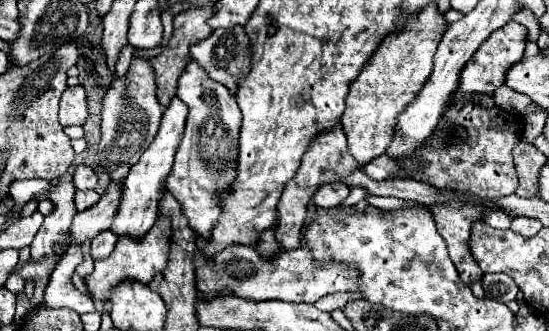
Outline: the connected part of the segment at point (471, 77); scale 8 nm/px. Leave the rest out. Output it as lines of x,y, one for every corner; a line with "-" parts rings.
507,22
503,28
495,30
495,32
479,46
479,50
473,54
473,62
467,62
467,64
465,64
465,68
463,68
463,72
461,72
461,80
459,80
459,90
455,92
451,104
463,106
465,102
471,102
469,96
471,96
473,92
493,94
493,90
503,84
503,76
505,76
507,68
523,58
525,40
527,40
527,28
521,26
521,24
517,24
517,22

